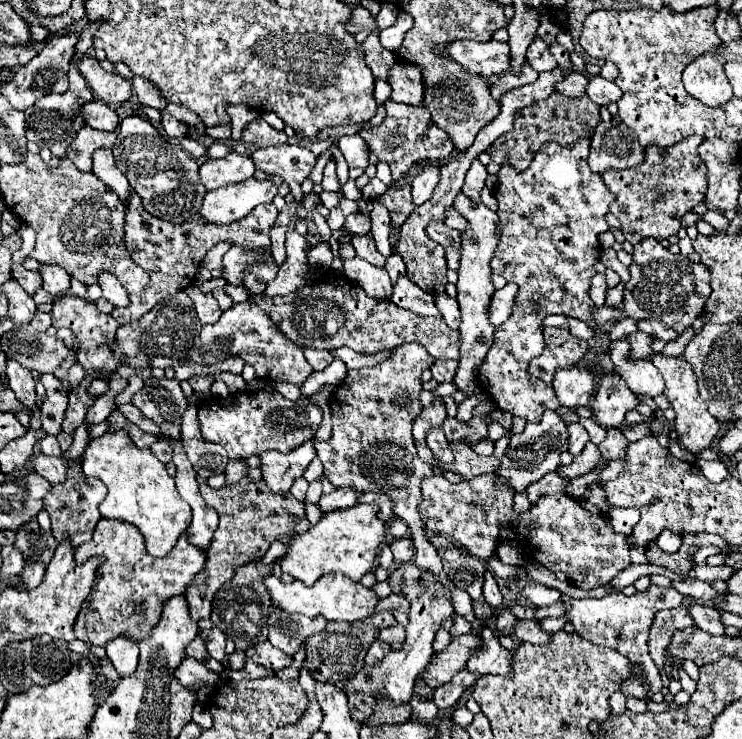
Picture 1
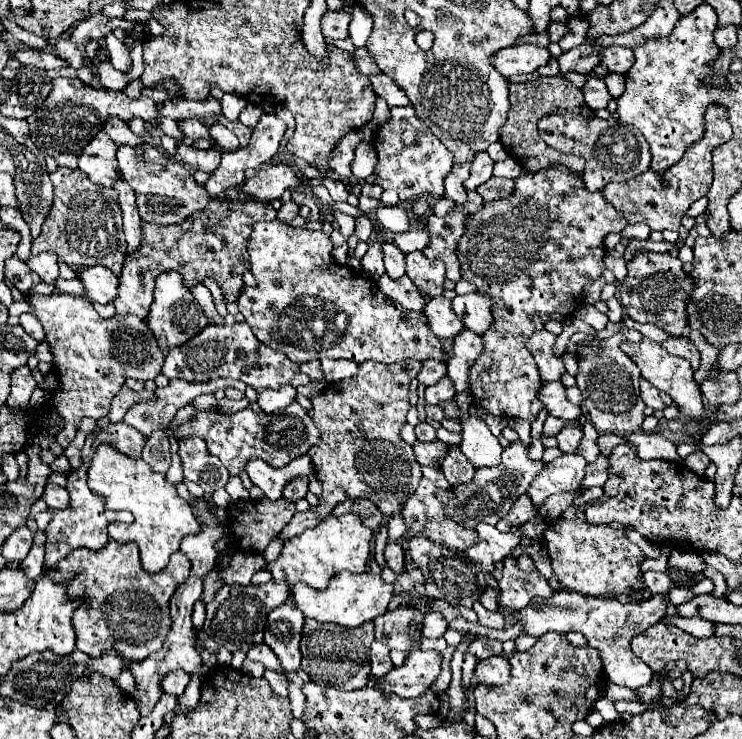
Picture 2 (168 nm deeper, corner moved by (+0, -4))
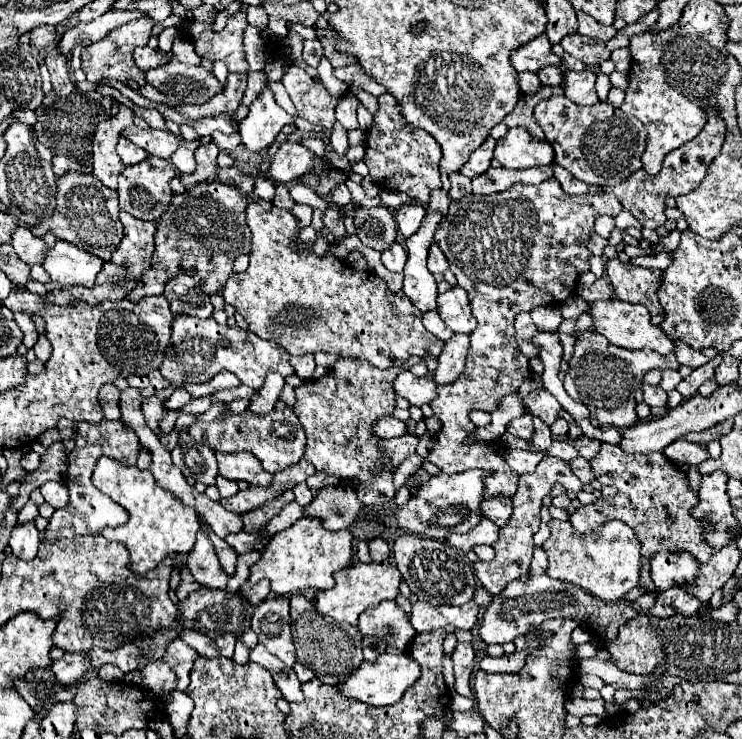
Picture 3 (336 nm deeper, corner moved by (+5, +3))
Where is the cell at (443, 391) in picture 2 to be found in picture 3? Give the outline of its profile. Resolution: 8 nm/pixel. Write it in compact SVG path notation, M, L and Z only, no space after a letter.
M455 333L451 339L445 341L445 347L443 347L441 355L437 357L437 363L439 363L437 371L435 371L437 385L455 381L461 375L467 349L469 349L469 335Z

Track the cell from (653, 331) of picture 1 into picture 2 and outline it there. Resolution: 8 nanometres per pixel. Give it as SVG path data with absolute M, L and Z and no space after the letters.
M668 338L664 342L660 342L662 348L668 352L668 354L674 354L674 356L680 356L680 358L686 358L690 362L690 366L694 370L698 370L700 366L700 352L696 350L696 346L692 342L688 342L686 338Z

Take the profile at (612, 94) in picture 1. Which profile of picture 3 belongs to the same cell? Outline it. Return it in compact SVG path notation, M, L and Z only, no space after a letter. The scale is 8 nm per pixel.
M563 71L563 95L577 105L593 105L597 99L593 71Z

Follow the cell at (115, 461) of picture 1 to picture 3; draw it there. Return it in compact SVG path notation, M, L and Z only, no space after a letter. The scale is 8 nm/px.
M101 457L93 471L93 485L109 495L115 503L125 507L129 513L129 521L125 525L103 529L101 535L113 541L121 541L127 547L129 567L133 573L143 575L149 569L155 569L165 557L189 555L193 551L195 535L201 527L197 511L181 505L169 491L161 489L151 477L149 469L141 471L137 467L125 467L123 463L109 457Z

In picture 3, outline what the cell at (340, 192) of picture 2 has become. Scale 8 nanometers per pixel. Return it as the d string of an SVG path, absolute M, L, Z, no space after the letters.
M337 185L335 191L333 191L333 195L331 195L331 199L333 199L337 205L341 205L341 207L345 207L345 205L349 205L349 203L353 201L347 185Z

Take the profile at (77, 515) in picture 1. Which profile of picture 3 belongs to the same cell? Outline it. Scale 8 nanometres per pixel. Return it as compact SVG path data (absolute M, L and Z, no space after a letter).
M103 419L101 423L87 423L87 421L81 421L77 425L77 449L79 449L79 455L76 452L71 453L72 461L68 465L67 475L64 481L67 485L69 492L69 505L63 507L63 509L57 509L53 513L53 517L49 519L49 525L47 529L43 531L43 537L49 539L49 541L55 541L55 539L61 539L61 537L71 537L71 539L77 539L77 537L85 537L85 535L99 535L105 527L119 527L123 525L123 521L127 521L127 511L123 511L123 507L119 507L117 503L113 503L110 497L103 494L97 488L92 485L91 477L99 457L111 457L115 461L125 461L125 465L135 465L137 463L137 457L139 457L139 439L135 437L135 433L131 431L131 427L125 427L123 421L107 421Z

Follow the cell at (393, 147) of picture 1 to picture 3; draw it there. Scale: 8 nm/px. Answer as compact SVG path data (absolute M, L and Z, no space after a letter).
M383 95L379 97L379 109L373 115L373 127L369 129L367 149L365 149L365 165L369 167L371 179L381 189L403 191L413 197L423 207L429 205L429 193L433 189L441 189L441 173L439 173L441 149L435 139L429 137L427 131L415 129L403 123L399 115L399 105L395 97Z

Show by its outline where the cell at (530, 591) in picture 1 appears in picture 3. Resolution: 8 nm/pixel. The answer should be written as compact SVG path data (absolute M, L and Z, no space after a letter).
M543 457L541 463L537 465L535 473L531 475L521 475L519 477L519 487L517 493L511 497L513 501L513 515L509 519L509 523L505 527L499 529L499 539L497 543L493 543L493 551L495 551L495 559L493 561L475 561L473 569L477 579L481 581L481 585L493 593L499 595L507 583L519 579L521 575L529 573L529 565L533 559L533 535L539 531L539 511L543 505L543 497L553 489L555 483L561 483L567 491L571 493L579 493L583 489L581 481L573 475L573 471L569 469L569 465L557 457Z

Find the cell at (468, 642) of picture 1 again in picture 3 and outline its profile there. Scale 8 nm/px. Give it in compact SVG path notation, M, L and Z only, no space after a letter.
M383 653L379 657L379 661L375 661L375 663L365 661L363 665L359 665L359 669L355 669L351 673L351 677L347 677L343 683L339 683L337 689L347 699L363 701L373 707L385 707L385 705L397 703L403 697L405 689L411 687L417 679L419 679L419 665L407 653L399 653L399 655Z

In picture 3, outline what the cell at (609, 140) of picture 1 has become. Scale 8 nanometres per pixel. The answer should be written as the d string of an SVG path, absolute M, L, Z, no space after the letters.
M553 95L535 107L535 119L541 125L545 139L555 149L555 163L567 169L573 177L595 185L619 185L633 171L641 169L647 129L639 119L623 113L611 103L595 103L581 107L565 95Z

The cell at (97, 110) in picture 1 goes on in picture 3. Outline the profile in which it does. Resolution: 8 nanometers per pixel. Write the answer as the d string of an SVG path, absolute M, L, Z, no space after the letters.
M125 137L119 139L119 143L117 143L117 153L121 155L121 159L123 159L125 163L139 163L139 161L143 161L143 159L149 157L149 153L147 153L145 149L137 147L135 143L131 143L131 141L125 139Z

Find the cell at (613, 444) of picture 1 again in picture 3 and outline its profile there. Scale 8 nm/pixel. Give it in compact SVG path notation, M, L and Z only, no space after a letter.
M583 457L571 459L571 461L569 461L569 467L571 467L571 471L575 473L575 477L577 477L581 483L591 483L591 481L595 479L595 475L593 475L593 471L591 471L591 463L589 463L587 459L583 459Z

